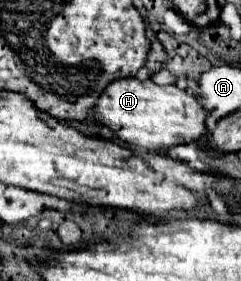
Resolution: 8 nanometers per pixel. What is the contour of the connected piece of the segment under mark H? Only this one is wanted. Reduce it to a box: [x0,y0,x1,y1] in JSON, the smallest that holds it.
[95,80,207,150]

